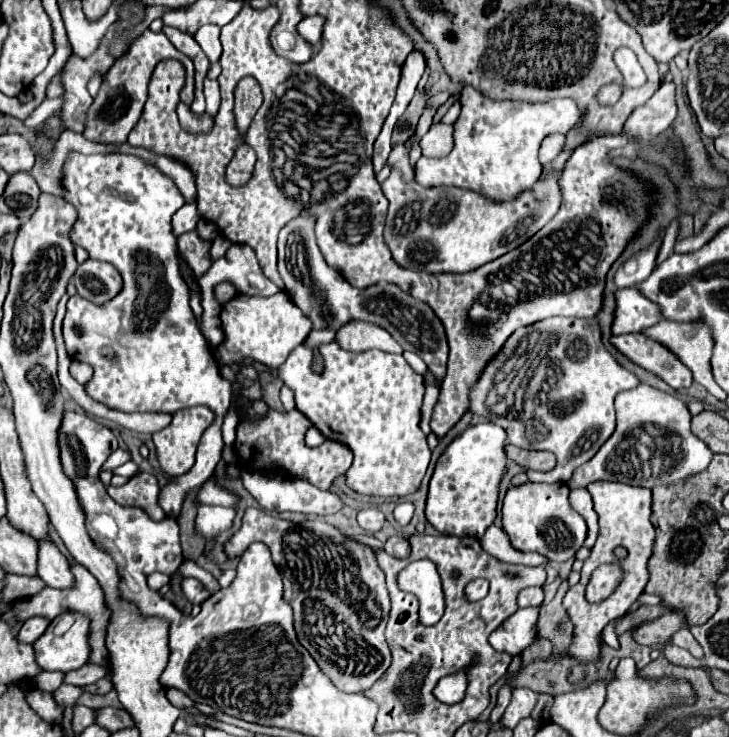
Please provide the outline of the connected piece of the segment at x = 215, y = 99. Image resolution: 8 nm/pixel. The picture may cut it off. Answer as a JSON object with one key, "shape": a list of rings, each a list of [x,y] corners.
{"shape":[[[206,78],[204,80],[204,95],[206,100],[206,112],[215,117],[221,103],[220,85],[217,80]]]}

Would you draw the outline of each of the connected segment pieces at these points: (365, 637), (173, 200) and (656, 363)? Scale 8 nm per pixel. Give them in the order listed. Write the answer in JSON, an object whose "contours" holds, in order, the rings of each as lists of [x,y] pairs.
{"contours":[[[[246,509],[244,523],[238,533],[226,543],[226,553],[230,557],[240,555],[250,543],[262,541],[270,547],[272,559],[280,569],[284,581],[284,595],[294,609],[294,629],[302,647],[314,657],[320,671],[328,675],[328,679],[340,691],[366,691],[370,689],[382,673],[390,667],[390,649],[384,641],[386,617],[390,611],[390,597],[386,591],[386,583],[382,571],[374,561],[374,551],[370,547],[362,547],[356,541],[348,539],[332,525],[324,521],[304,521],[290,523],[266,515],[260,509]]],[[[72,151],[62,167],[60,183],[64,199],[78,211],[70,241],[84,247],[90,259],[114,263],[124,281],[122,291],[102,305],[78,294],[68,301],[62,327],[66,351],[74,361],[88,363],[94,369],[94,377],[84,385],[86,393],[124,413],[174,413],[196,405],[206,405],[215,413],[214,422],[200,439],[194,467],[160,487],[158,505],[166,517],[176,517],[186,495],[200,487],[222,459],[222,425],[232,401],[230,383],[222,379],[218,363],[208,351],[188,305],[190,287],[178,269],[178,249],[170,219],[184,205],[184,197],[154,167],[122,153],[82,155]]],[[[646,337],[628,339],[628,347],[618,347],[622,355],[626,355],[632,363],[642,369],[654,373],[662,381],[666,381],[672,389],[682,389],[692,385],[692,373],[686,365],[682,365],[666,347]]]]}

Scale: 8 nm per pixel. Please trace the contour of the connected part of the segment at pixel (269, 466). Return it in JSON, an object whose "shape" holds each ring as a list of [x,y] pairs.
{"shape":[[[292,409],[288,413],[268,411],[268,417],[240,423],[236,429],[236,451],[240,455],[240,465],[244,469],[260,469],[260,471],[282,471],[284,475],[302,475],[308,479],[308,483],[328,489],[332,481],[348,471],[352,465],[352,451],[336,441],[324,441],[320,447],[308,447],[304,443],[304,433],[308,429],[310,421],[298,409]]]}

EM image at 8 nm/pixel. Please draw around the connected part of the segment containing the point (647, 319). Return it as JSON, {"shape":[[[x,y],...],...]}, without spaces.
{"shape":[[[634,287],[618,289],[614,297],[616,311],[612,321],[612,335],[638,333],[660,321],[658,307],[652,301],[646,301]]]}

